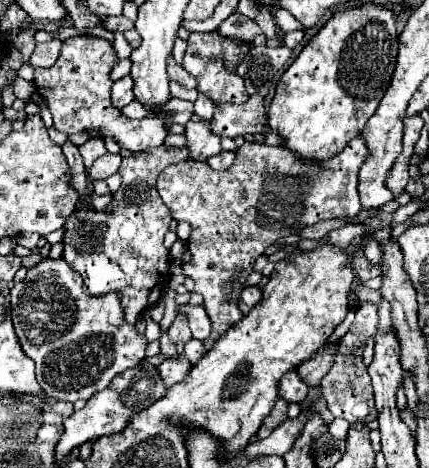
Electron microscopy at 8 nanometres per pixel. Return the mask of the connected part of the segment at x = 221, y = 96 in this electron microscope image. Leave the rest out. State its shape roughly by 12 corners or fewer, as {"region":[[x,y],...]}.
{"region":[[191,33],[183,69],[217,105],[249,99],[223,65],[223,37]]}

